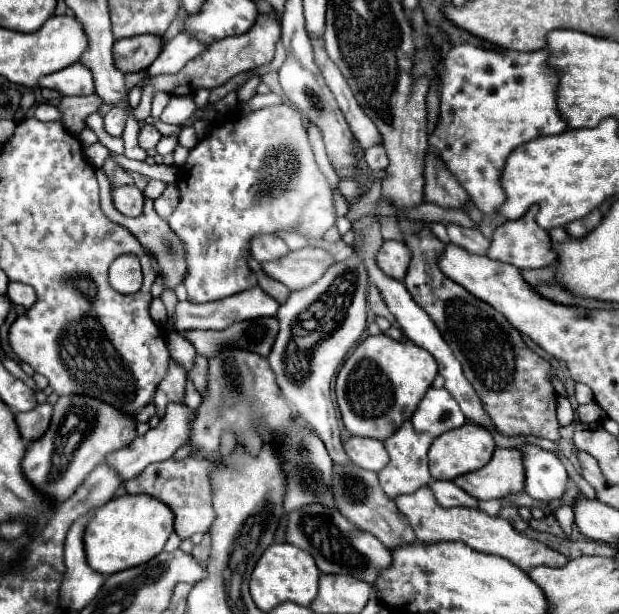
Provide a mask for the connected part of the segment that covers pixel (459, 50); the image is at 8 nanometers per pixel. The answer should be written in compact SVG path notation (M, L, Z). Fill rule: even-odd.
M464 43L452 47L444 57L442 71L442 101L440 101L440 121L436 131L430 135L430 145L436 147L458 183L468 191L474 205L484 215L496 215L504 203L504 189L500 185L500 175L508 155L538 137L558 135L568 131L566 119L558 113L556 93L558 93L558 71L548 67L550 51L538 49L530 53L522 51L496 51L484 49L480 45Z

